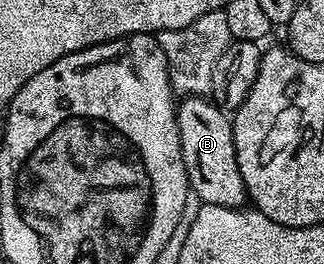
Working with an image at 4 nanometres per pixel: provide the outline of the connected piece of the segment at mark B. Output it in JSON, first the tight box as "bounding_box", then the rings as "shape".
{"bounding_box":[177,95,247,207],"shape":[[[201,95],[183,98],[177,104],[178,132],[180,133],[180,153],[184,157],[184,169],[190,182],[190,190],[200,197],[203,203],[220,205],[221,207],[247,206],[246,186],[244,177],[240,177],[240,165],[236,161],[236,145],[234,144],[234,124],[231,116],[222,108],[217,107],[214,100]]]}

